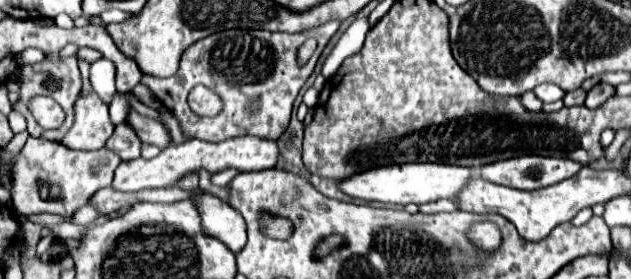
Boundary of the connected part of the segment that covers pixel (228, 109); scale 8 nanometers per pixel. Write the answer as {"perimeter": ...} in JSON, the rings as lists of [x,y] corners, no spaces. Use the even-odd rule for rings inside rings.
{"perimeter":[[[327,22],[321,24],[317,28],[309,28],[303,30],[299,34],[283,34],[283,32],[267,32],[267,30],[223,30],[223,32],[215,32],[195,44],[191,44],[191,48],[187,48],[187,52],[183,52],[181,56],[181,66],[177,70],[175,76],[171,78],[143,78],[143,84],[155,94],[155,98],[169,108],[175,118],[179,120],[179,126],[183,130],[183,134],[187,138],[199,138],[199,140],[207,140],[207,142],[219,142],[225,140],[229,136],[237,136],[237,134],[263,134],[263,136],[281,136],[287,126],[289,126],[289,118],[291,118],[291,108],[293,102],[301,90],[301,86],[305,84],[305,80],[311,76],[317,58],[321,56],[325,44],[329,42],[329,38],[339,30],[339,22]],[[307,38],[315,38],[317,40],[317,50],[311,56],[311,60],[299,68],[297,64],[297,48],[307,40]],[[203,84],[207,88],[211,88],[215,94],[221,96],[223,100],[223,108],[217,116],[213,118],[203,118],[197,114],[191,114],[189,106],[187,106],[187,96],[189,92],[197,86]]]}

